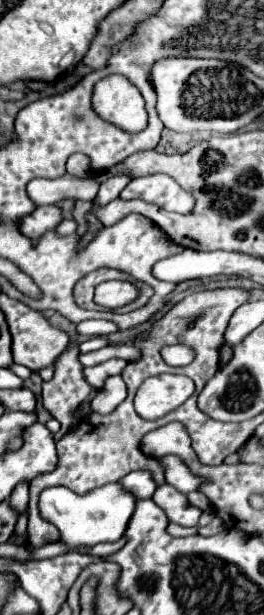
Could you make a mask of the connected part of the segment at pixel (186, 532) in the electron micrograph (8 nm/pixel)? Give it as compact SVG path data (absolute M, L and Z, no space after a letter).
M169 522L167 532L171 534L171 536L175 536L175 538L179 538L179 536L195 536L198 533L198 528L182 527L173 522Z

